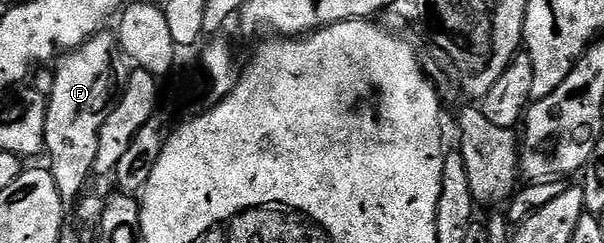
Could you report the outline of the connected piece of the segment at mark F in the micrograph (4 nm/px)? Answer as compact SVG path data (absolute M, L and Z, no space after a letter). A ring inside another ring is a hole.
M100 32L95 34L84 44L72 50L69 54L64 54L62 58L58 59L53 66L52 92L50 97L47 98L47 119L45 120L45 144L43 145L44 151L49 155L51 153L51 163L49 169L53 176L53 184L57 184L57 192L61 192L61 200L64 207L71 208L79 202L81 195L84 193L83 185L86 184L90 178L95 174L95 165L97 164L97 148L101 140L101 128L105 128L105 120L109 120L109 116L113 116L113 112L119 107L119 99L123 96L123 91L129 81L128 67L123 67L125 63L124 55L121 53L119 39L114 33L107 34L108 32Z

